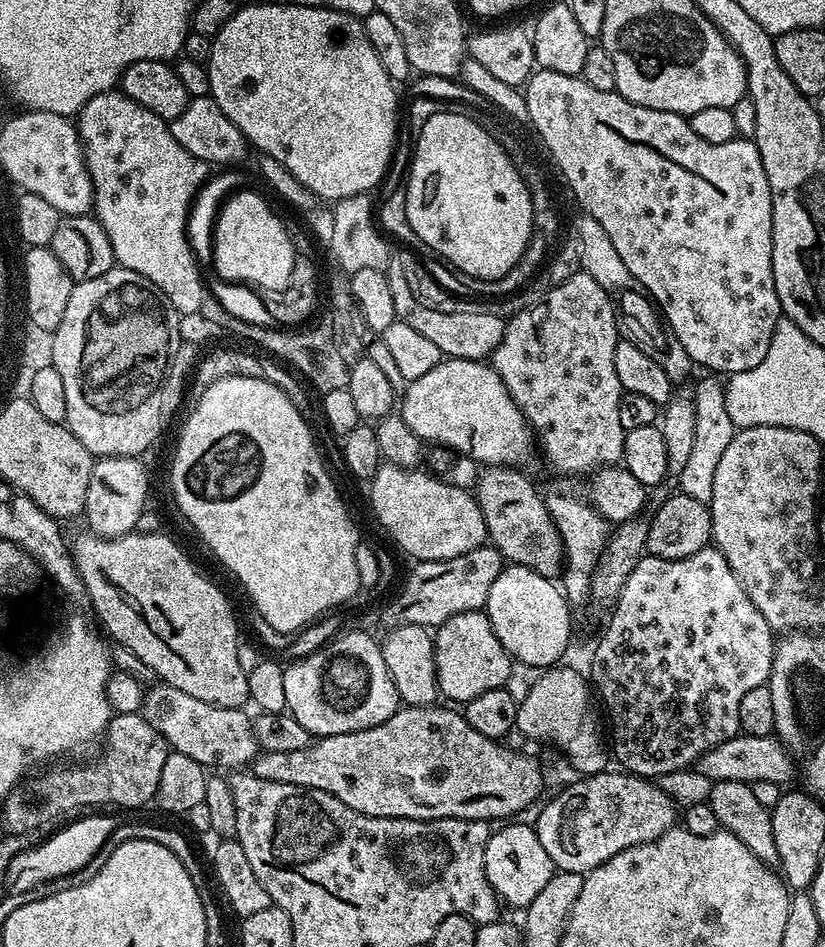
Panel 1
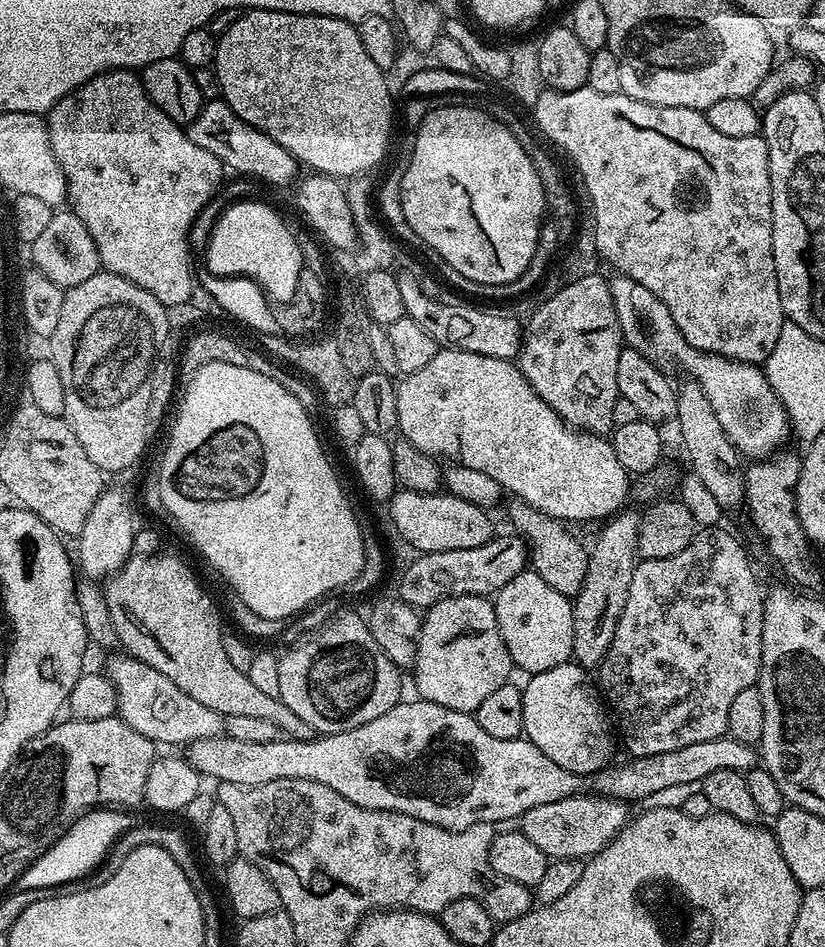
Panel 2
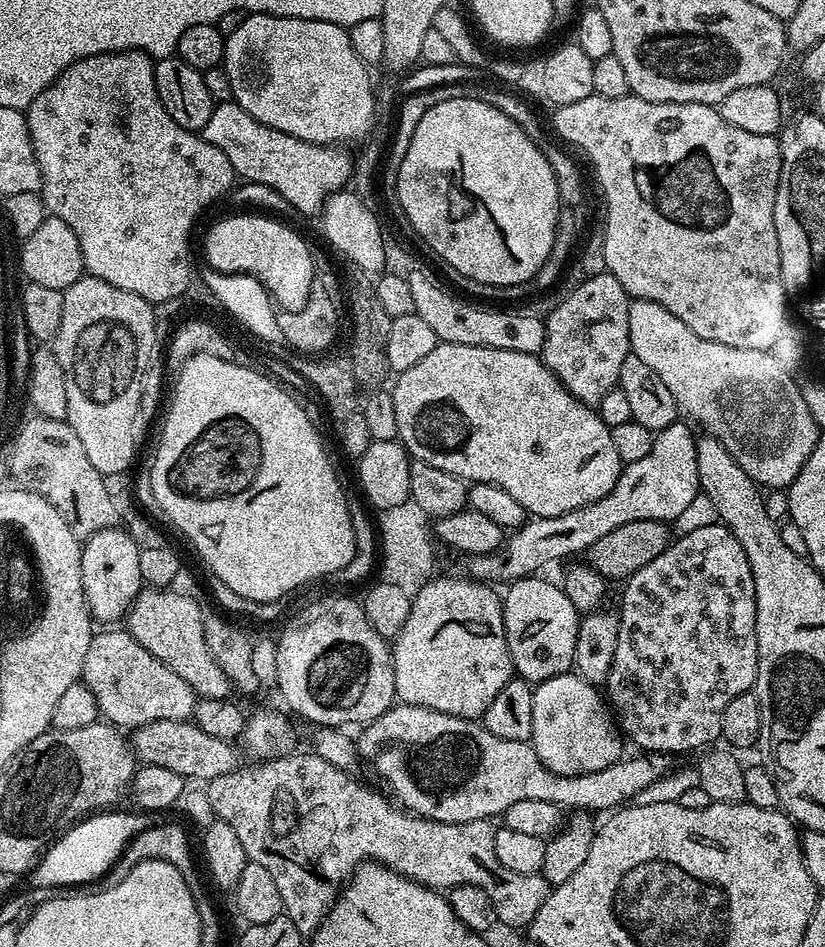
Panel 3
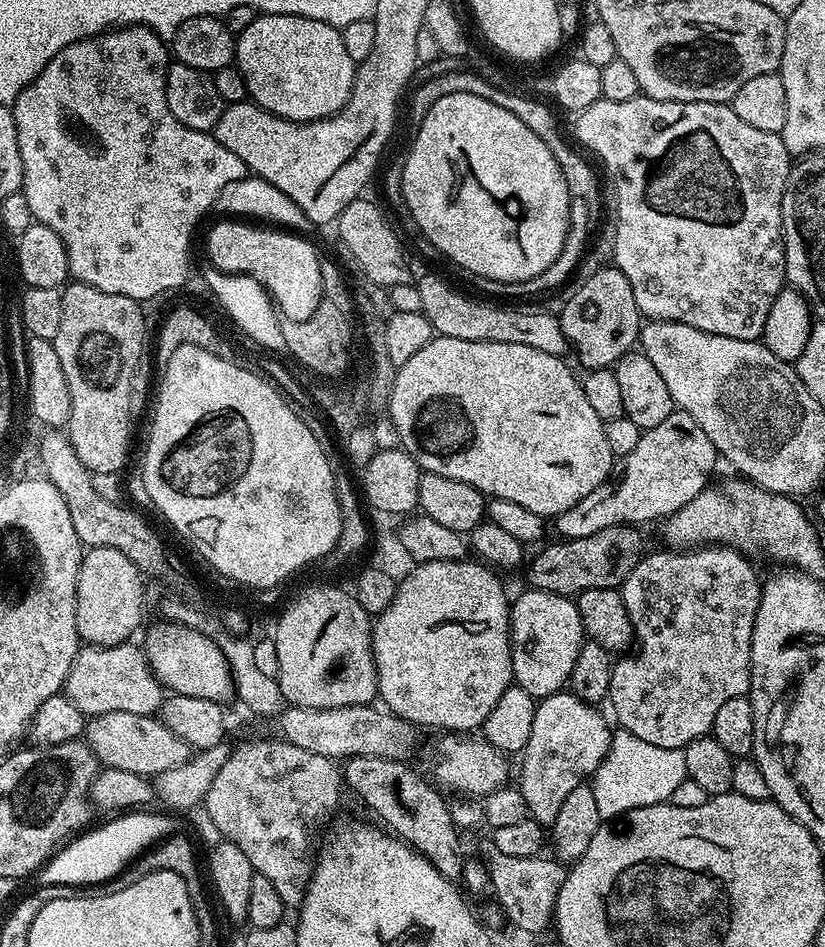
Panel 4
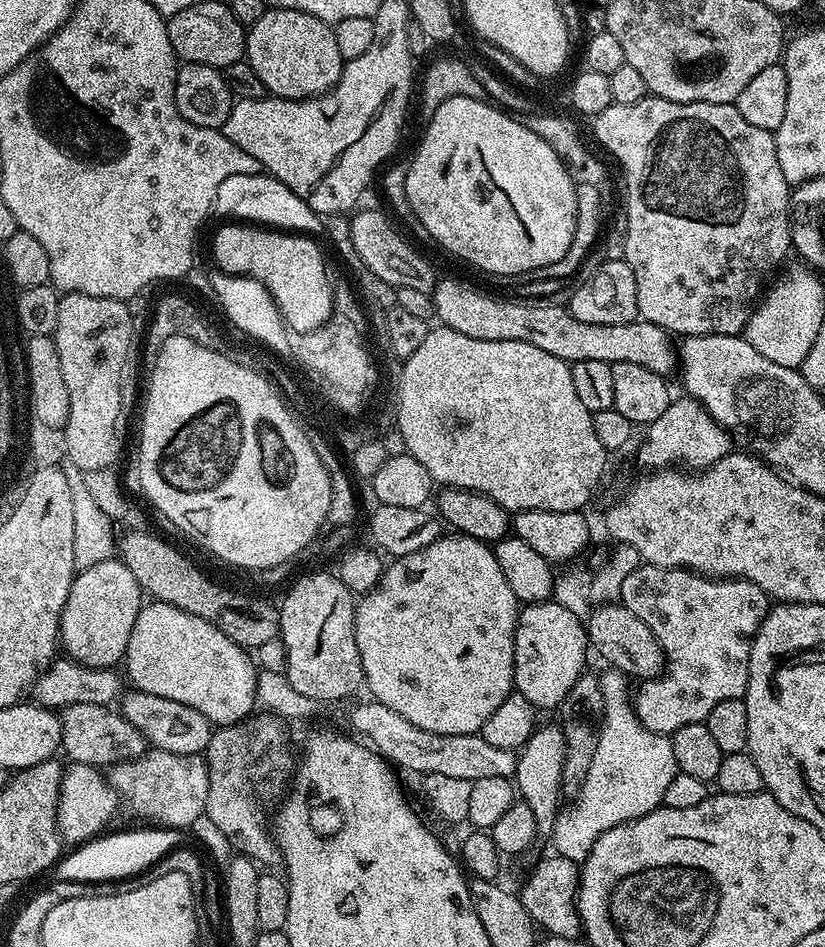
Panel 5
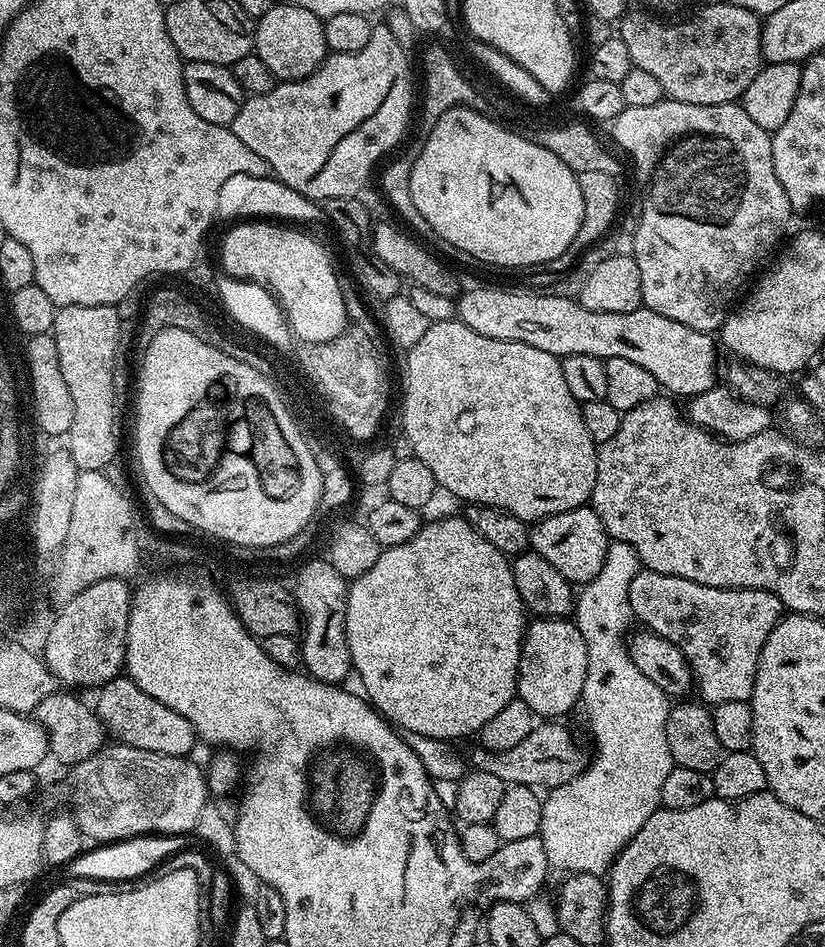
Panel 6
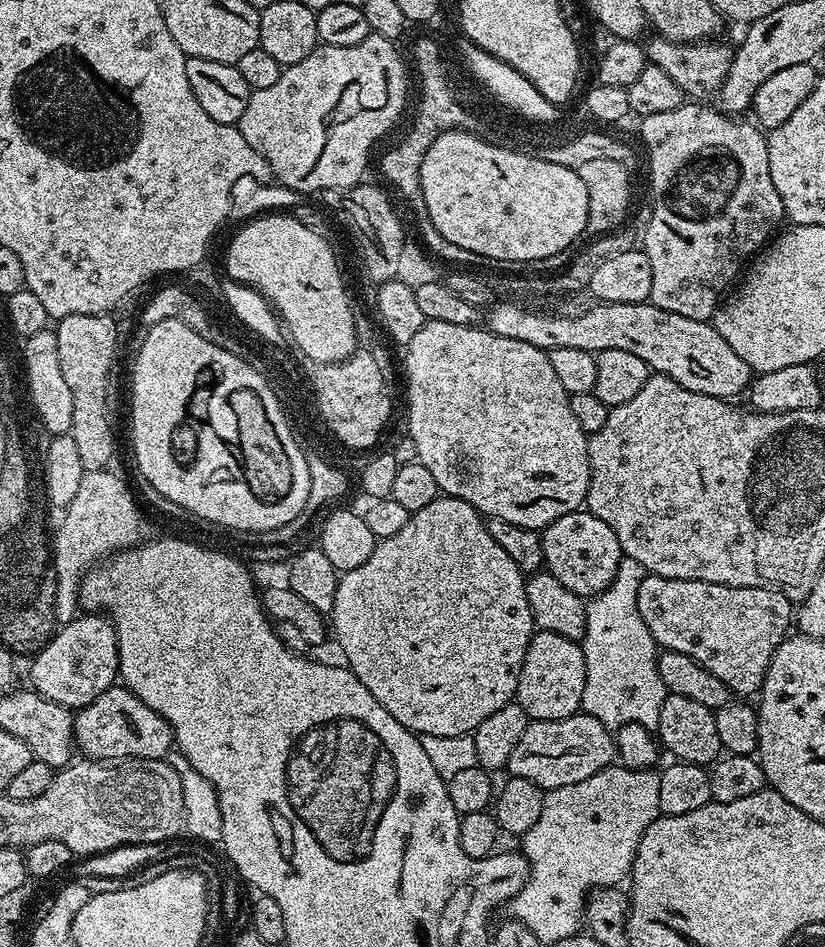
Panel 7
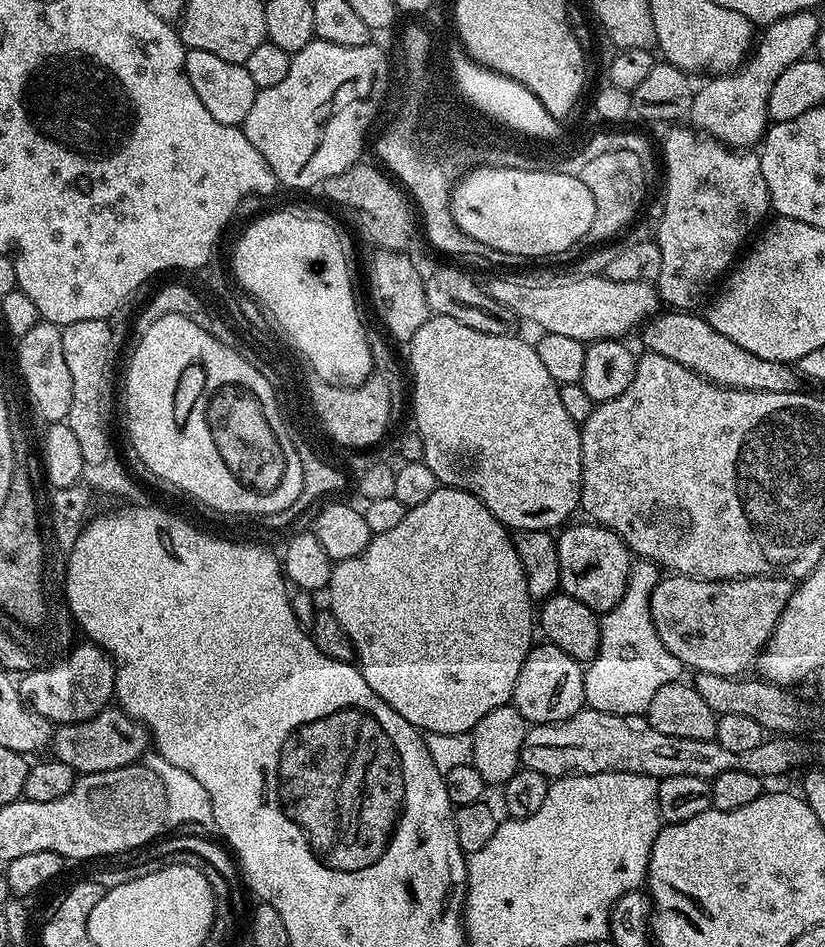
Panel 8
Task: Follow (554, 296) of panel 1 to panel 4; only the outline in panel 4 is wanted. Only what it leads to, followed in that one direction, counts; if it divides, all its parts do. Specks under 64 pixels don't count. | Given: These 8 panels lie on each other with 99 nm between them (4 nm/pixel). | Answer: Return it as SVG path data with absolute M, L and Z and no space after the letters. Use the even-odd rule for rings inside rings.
M615 266L597 269L592 277L583 278L575 285L576 293L566 308L559 314L562 334L566 334L571 351L576 351L584 370L593 368L612 368L616 361L629 355L637 347L642 327L642 317L638 310L638 302L634 302L634 290L630 290L630 282L626 282L626 274Z

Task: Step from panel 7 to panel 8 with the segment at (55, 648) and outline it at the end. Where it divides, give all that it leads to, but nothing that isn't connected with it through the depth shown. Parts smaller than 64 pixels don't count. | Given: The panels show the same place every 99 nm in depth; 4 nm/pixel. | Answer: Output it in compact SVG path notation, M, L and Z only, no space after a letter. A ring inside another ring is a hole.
M83 642L71 649L69 660L61 659L51 666L37 668L35 672L25 672L19 677L18 687L20 695L38 714L42 714L46 719L51 720L53 725L73 724L94 718L103 708L109 707L113 703L116 690L116 667L112 664L112 657L100 647L99 644Z

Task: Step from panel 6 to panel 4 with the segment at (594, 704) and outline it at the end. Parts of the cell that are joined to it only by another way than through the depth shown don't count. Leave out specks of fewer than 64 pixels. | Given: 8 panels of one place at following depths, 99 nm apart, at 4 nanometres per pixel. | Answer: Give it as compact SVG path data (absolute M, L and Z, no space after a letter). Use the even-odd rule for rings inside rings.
M616 730L611 733L609 752L590 783L601 818L619 818L635 808L671 801L676 787L687 779L684 749L654 746L651 742L642 742L642 738L634 738L634 734Z

